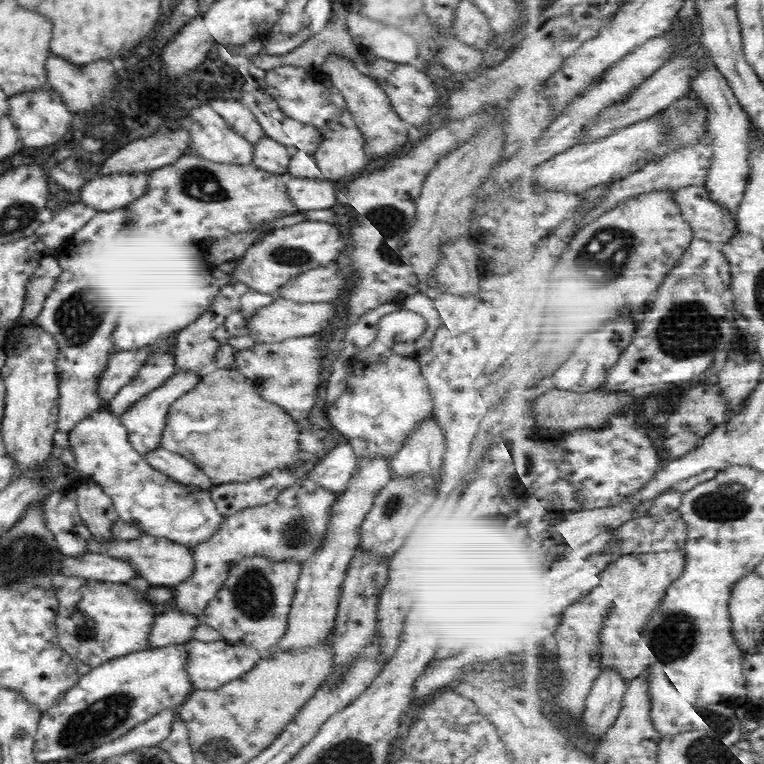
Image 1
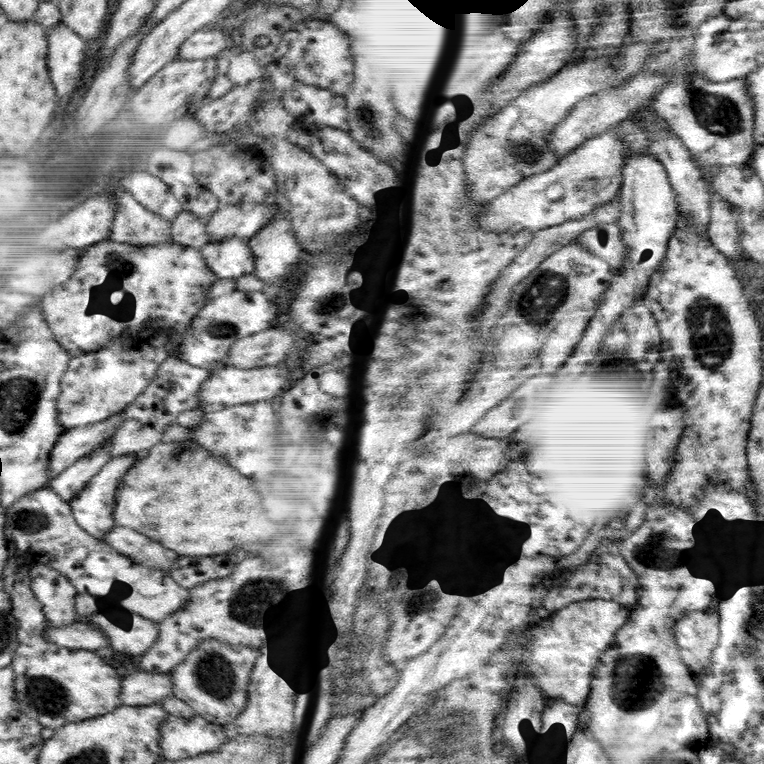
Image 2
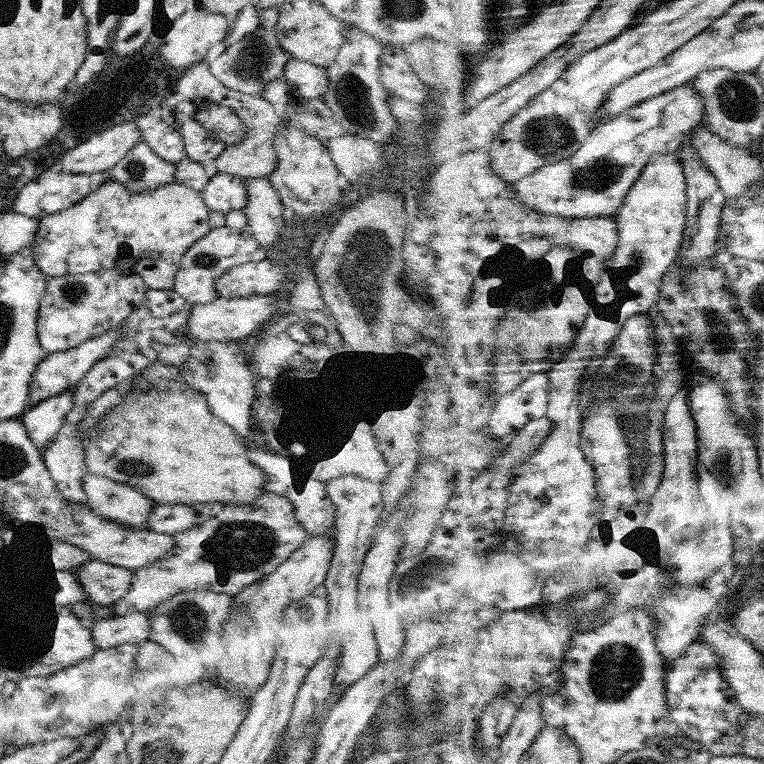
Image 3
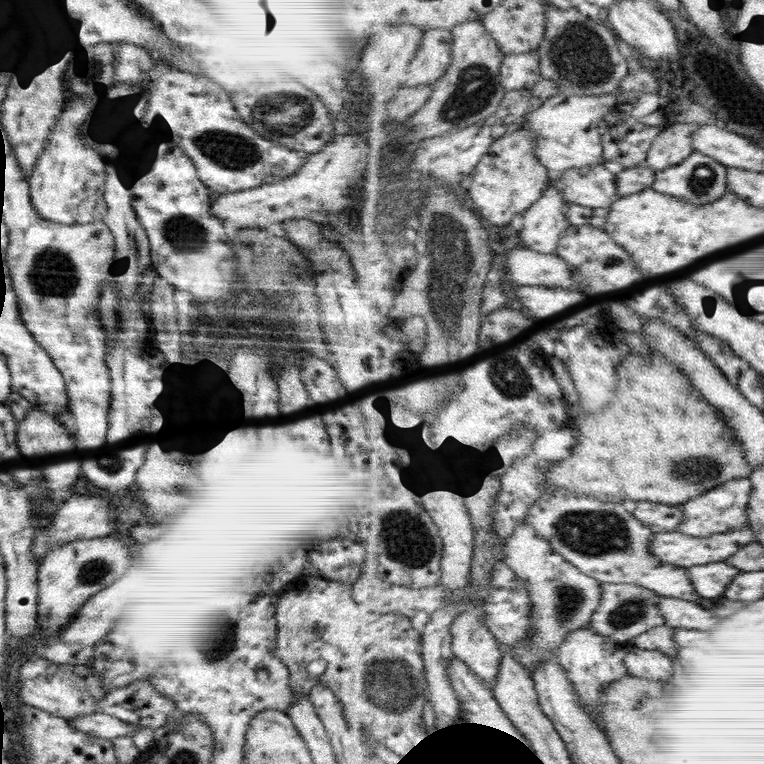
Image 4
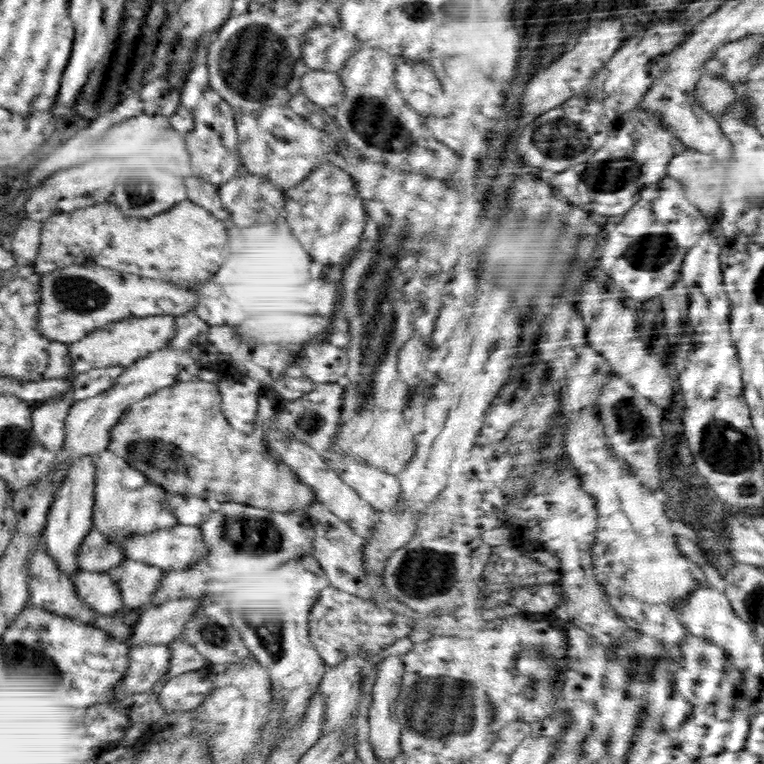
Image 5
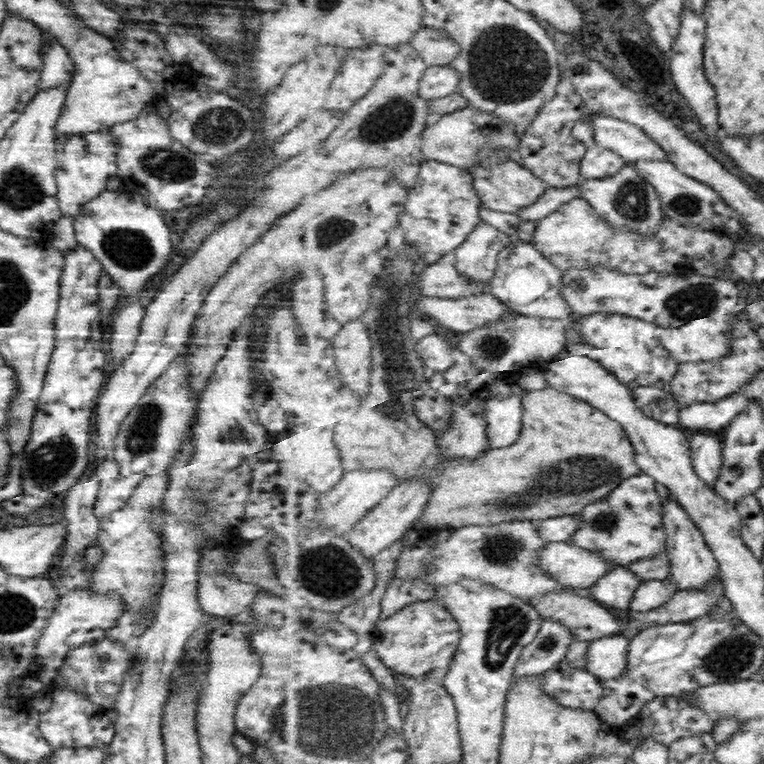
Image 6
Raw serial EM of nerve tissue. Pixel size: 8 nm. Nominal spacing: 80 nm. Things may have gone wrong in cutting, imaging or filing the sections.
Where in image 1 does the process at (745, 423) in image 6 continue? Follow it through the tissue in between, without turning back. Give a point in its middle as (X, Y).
(158, 507)

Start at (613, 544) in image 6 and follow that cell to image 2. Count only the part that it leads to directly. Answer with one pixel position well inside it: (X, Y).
(140, 550)

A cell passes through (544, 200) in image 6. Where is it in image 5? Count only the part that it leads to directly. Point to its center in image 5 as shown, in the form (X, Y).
(199, 192)

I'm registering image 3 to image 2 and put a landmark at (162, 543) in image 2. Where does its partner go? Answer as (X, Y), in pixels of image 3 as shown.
(131, 488)

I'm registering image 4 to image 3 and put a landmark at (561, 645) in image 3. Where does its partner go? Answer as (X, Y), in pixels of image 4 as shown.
(274, 613)

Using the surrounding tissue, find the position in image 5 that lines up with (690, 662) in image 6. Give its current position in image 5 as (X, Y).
(71, 676)

